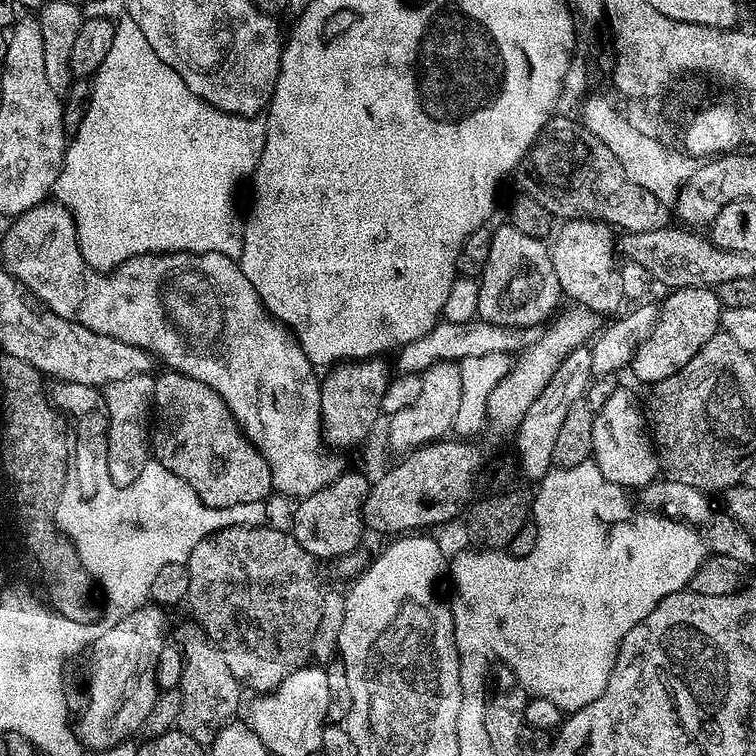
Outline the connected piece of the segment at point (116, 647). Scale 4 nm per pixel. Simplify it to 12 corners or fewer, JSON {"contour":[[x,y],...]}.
{"contour":[[145,606],[90,645],[74,731],[104,751],[144,727],[158,695],[165,609]]}

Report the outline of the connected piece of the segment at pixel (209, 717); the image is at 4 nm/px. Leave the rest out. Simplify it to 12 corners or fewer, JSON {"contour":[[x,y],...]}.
{"contour":[[202,629],[188,644],[175,727],[211,745],[242,686]]}

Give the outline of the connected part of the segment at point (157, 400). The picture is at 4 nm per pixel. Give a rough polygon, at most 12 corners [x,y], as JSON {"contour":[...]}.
{"contour":[[161,371],[150,452],[211,510],[267,501],[266,458],[206,382]]}

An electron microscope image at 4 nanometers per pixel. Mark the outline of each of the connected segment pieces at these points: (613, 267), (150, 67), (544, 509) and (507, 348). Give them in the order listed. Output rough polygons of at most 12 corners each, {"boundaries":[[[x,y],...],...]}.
{"boundaries":[[[565,221],[550,248],[561,293],[591,312],[625,303],[613,229]],[[115,21],[55,199],[89,267],[242,254],[263,115]],[[594,462],[553,467],[534,550],[492,550],[476,652],[571,714],[704,565]],[[443,321],[399,349],[414,376],[447,360],[519,354],[541,329]]]}

